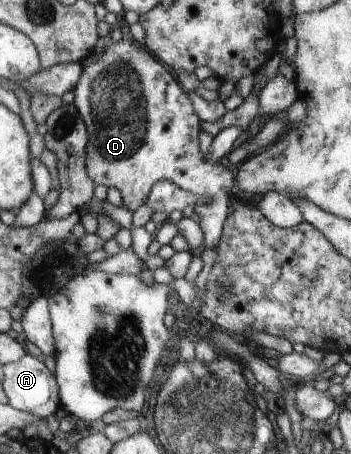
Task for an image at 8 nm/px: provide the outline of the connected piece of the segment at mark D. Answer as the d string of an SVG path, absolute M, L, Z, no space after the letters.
M127 36L119 41L110 41L104 52L100 53L98 62L86 66L82 78L74 88L74 106L81 113L89 131L89 146L86 151L86 172L94 180L94 184L103 184L108 189L116 188L122 196L122 208L134 213L144 204L150 191L158 180L170 180L182 190L194 196L208 196L212 204L196 205L194 212L200 216L200 227L204 233L204 243L194 251L201 254L206 249L215 250L218 246L223 223L228 214L230 199L236 190L236 180L232 169L218 163L202 162L200 154L200 118L192 108L190 98L176 84L176 78L166 70L157 57L147 48L140 48L137 41Z

